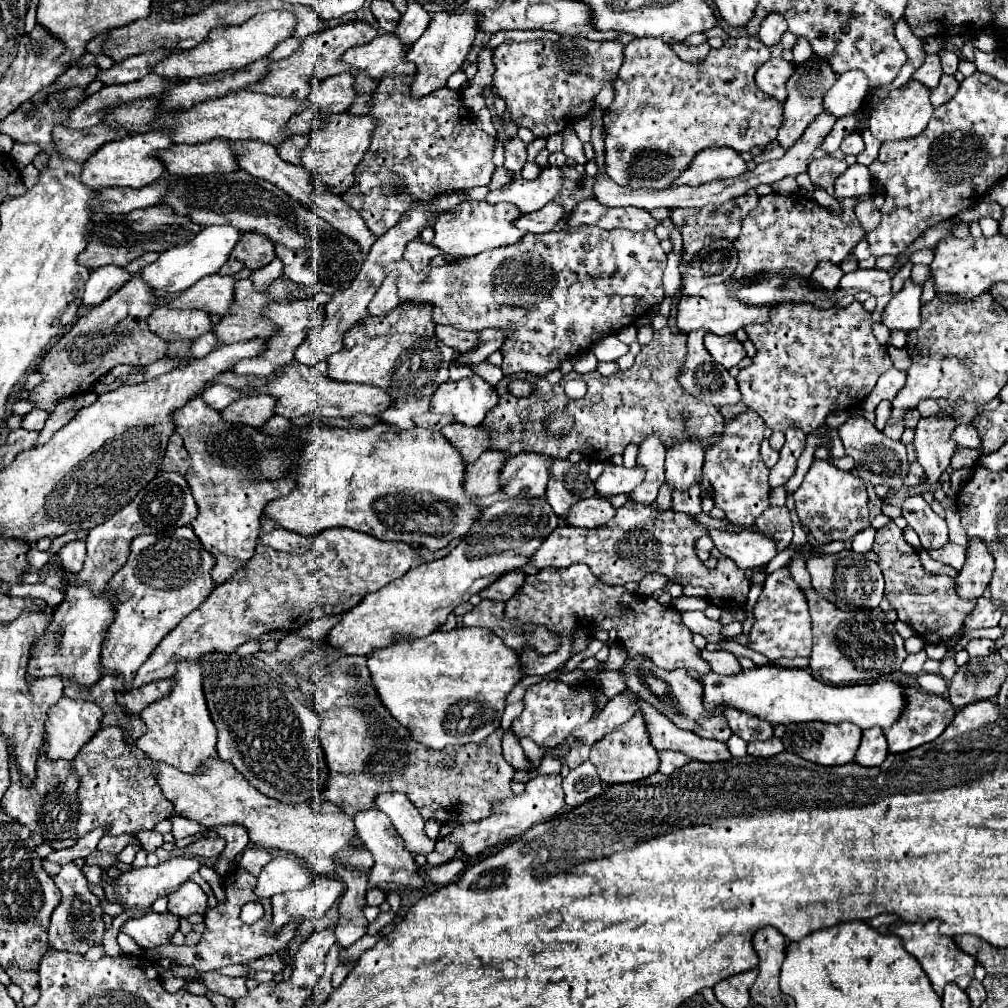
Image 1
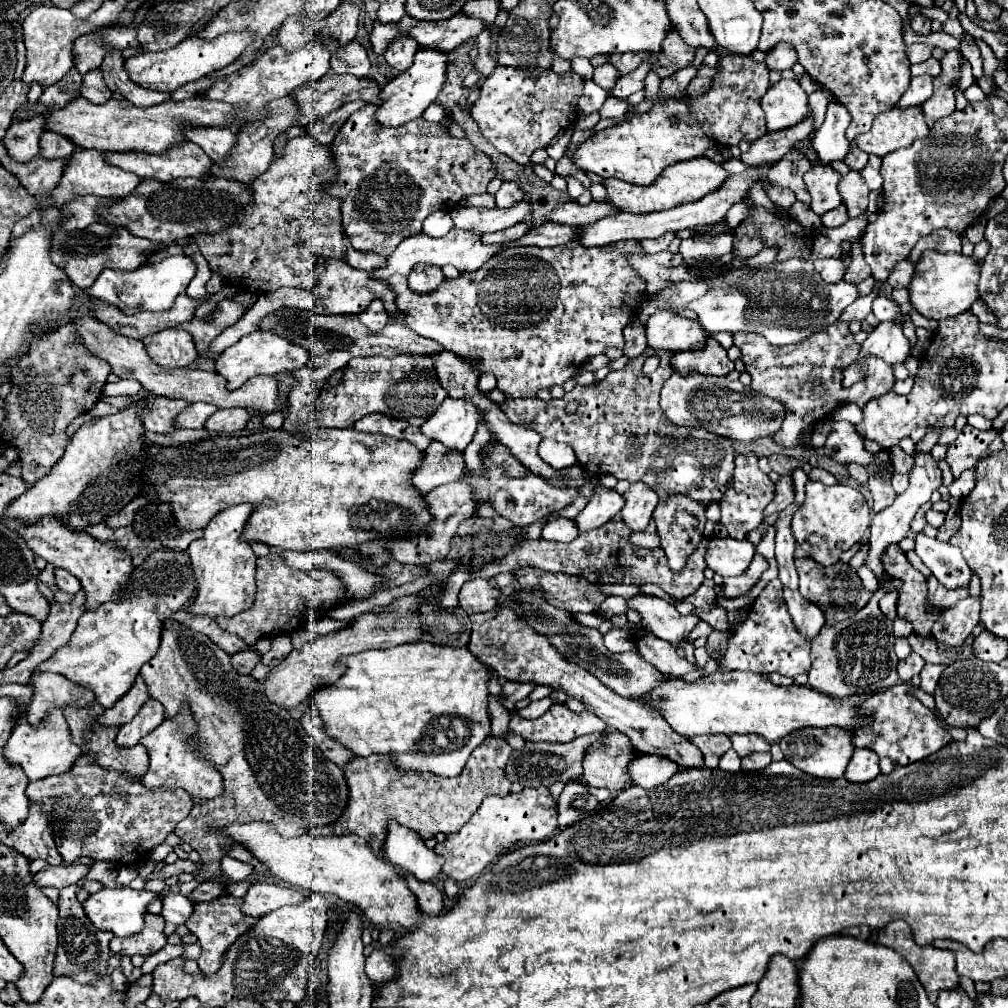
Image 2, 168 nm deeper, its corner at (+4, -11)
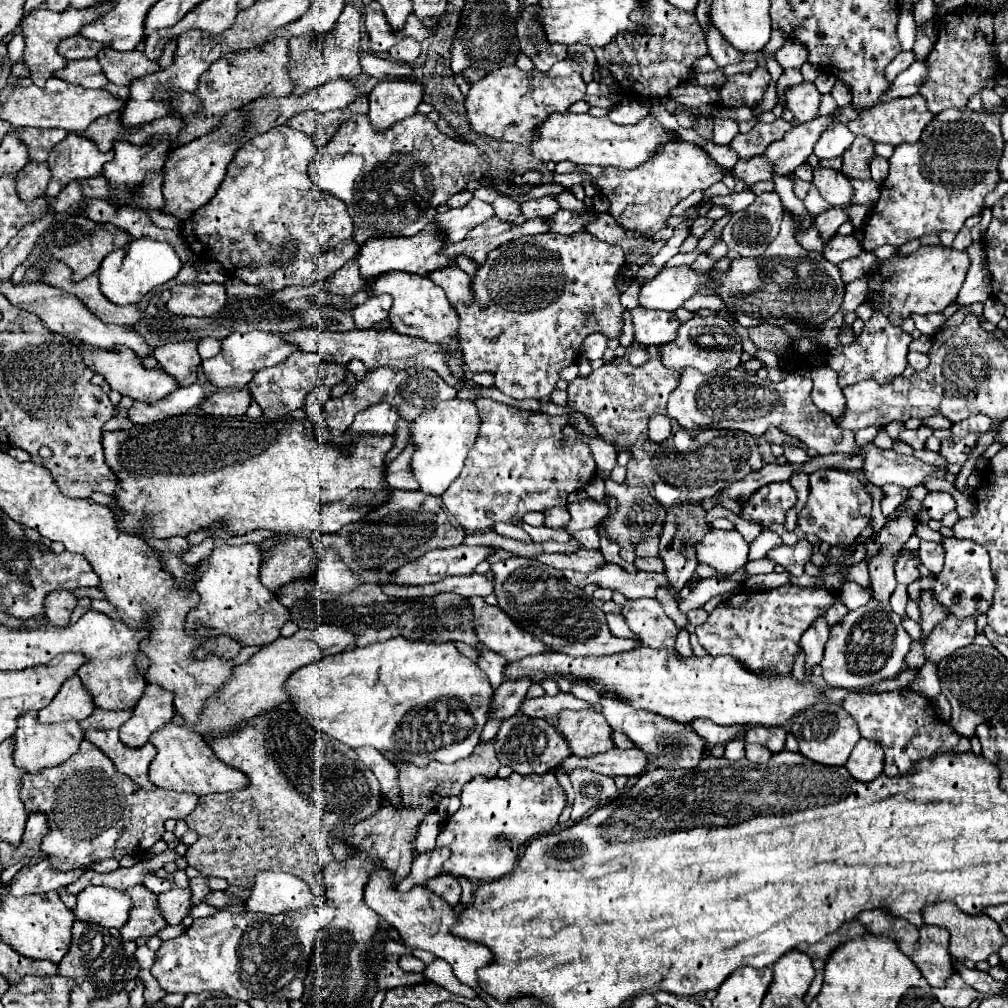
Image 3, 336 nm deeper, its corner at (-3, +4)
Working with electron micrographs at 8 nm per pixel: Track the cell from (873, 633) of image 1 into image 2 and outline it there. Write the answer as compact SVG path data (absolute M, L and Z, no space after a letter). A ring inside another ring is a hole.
M873 597L853 619L837 625L825 625L811 643L809 685L831 697L873 695L899 683L897 655L893 651L893 621L879 609L879 597Z

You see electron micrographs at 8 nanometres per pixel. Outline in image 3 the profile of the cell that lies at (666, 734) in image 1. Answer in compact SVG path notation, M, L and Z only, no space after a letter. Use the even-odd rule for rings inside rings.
M470 598L474 610L476 634L486 648L502 654L508 662L518 662L540 652L554 652L548 644L520 628L502 608L486 604L482 598Z

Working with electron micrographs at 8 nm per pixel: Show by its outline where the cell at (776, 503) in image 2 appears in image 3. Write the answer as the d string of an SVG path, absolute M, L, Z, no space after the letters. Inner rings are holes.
M774 482L754 492L752 504L748 504L748 508L742 508L742 518L756 520L764 528L774 522L784 524L784 516L794 506L794 502L796 502L796 492L792 484Z

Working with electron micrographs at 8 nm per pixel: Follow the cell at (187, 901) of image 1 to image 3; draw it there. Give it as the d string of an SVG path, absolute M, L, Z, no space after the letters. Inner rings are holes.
M174 886L168 892L162 892L158 896L158 908L168 924L180 924L182 918L188 914L190 908L192 890L190 888L178 888Z

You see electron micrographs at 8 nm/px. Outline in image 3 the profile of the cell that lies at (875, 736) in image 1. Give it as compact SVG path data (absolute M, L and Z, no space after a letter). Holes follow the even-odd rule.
M860 738L856 748L852 750L848 762L844 764L848 772L862 782L870 782L882 774L884 768L884 750L874 740Z

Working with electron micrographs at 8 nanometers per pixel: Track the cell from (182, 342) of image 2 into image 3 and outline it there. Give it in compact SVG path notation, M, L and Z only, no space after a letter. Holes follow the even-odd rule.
M182 340L182 342L168 342L154 350L154 358L158 364L174 376L180 386L188 386L196 382L196 368L202 362L202 358L196 352L196 340Z

